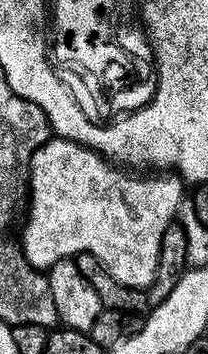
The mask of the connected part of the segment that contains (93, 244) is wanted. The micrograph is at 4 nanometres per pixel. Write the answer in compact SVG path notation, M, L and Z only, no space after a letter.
M56 135L50 136L47 143L43 143L35 151L35 155L29 164L29 184L27 186L27 206L29 205L29 218L25 221L25 230L19 236L19 244L23 255L27 259L27 263L31 263L36 269L47 271L55 263L66 259L76 258L78 253L90 253L95 255L95 259L100 265L108 271L120 285L134 291L144 291L153 284L153 276L157 274L157 264L159 263L159 255L161 254L161 244L163 243L163 235L169 230L170 225L174 224L177 208L183 198L183 182L176 175L157 175L153 177L132 177L132 172L126 171L124 168L118 167L114 162L104 158L101 154L96 153L94 149L88 149L86 145L80 145L74 141L68 141L65 137Z

